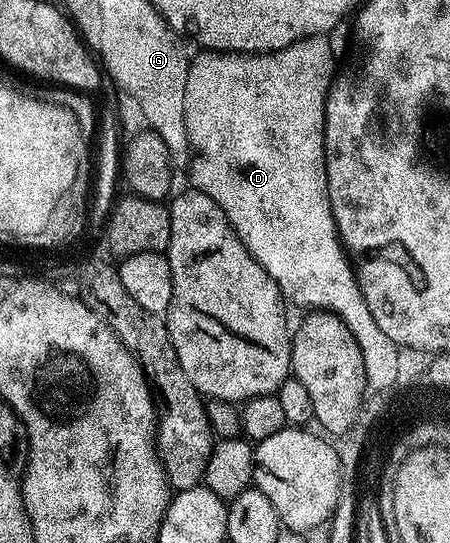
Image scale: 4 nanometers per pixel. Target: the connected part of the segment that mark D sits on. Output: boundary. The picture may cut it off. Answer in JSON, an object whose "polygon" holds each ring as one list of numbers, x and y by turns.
{"polygon":[[310,35,293,45,289,45,280,51,267,51,263,55,248,55,245,51,209,51,200,50,199,56,192,58,187,65,187,80,185,81,185,117,183,124,187,130,187,137,191,147,189,155,189,172,191,171,190,186,194,190,205,193,205,197,213,197,225,213,229,225,237,233,241,245,249,249,249,253,277,281,279,292,283,294,288,304,296,303,303,309,322,309,336,313,349,325,349,333,357,341,361,349,361,357,365,361,365,375,367,386,373,392,386,392,392,384,394,372,401,366,401,348,389,337,385,337,384,331,373,321,373,313,369,313,369,305,365,305,365,297,359,288,359,282,355,279,355,271,348,254,339,241,339,233,335,228,335,218,332,217,329,205,329,189,327,188,327,174,325,173,325,149,323,148,323,126,325,125,325,105,329,101,327,90,331,87,331,78,335,75,335,51,331,48,330,38,327,35]]}

